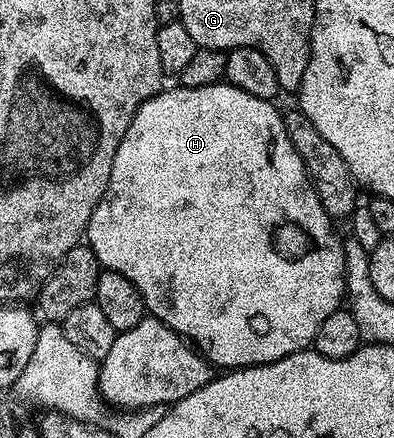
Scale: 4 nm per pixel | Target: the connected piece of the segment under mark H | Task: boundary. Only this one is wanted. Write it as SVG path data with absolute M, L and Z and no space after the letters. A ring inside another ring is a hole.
M226 80L201 88L179 86L174 89L160 90L149 100L145 100L141 108L137 108L113 156L113 172L109 176L107 191L87 225L86 245L91 247L104 271L125 276L134 284L150 317L168 326L192 347L198 348L212 367L223 366L219 368L228 371L245 366L264 366L299 350L308 349L314 343L321 324L325 324L325 320L329 320L329 316L333 316L344 305L347 258L343 255L342 244L335 239L335 230L331 227L334 226L333 220L325 212L314 186L311 185L301 156L297 156L293 148L284 115L275 111L274 101L249 96L249 92L241 92L241 88L232 86Z

